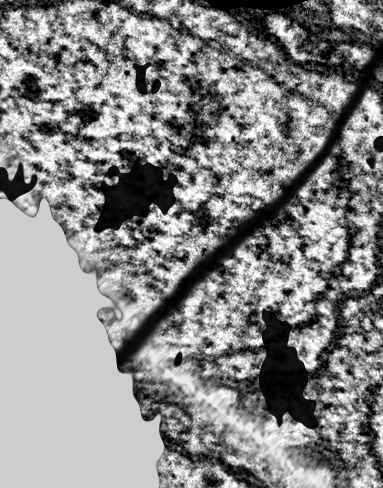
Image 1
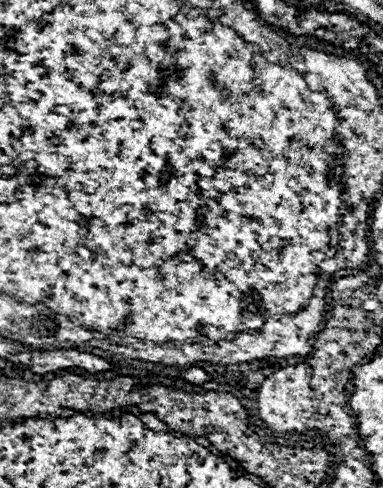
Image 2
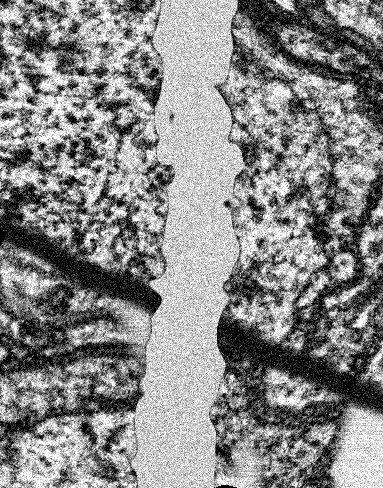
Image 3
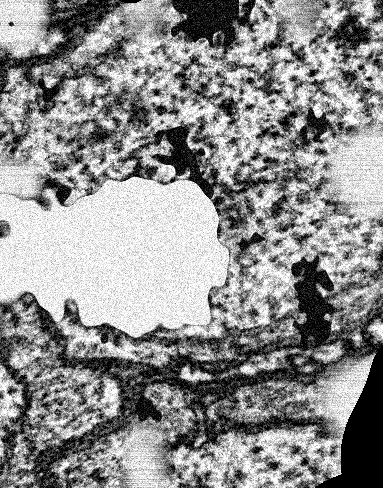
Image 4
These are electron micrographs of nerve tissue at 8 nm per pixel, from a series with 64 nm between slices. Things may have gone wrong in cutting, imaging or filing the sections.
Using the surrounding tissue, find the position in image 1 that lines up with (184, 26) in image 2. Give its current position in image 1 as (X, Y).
(214, 69)

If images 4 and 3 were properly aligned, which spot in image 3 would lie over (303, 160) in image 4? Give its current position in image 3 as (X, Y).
(53, 188)

